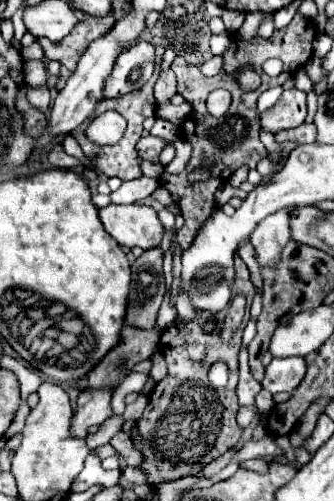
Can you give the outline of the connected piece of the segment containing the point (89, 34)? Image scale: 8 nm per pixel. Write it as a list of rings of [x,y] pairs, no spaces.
[[[87,17],[85,21],[79,21],[77,27],[59,43],[51,43],[47,39],[39,39],[41,47],[45,49],[45,57],[47,59],[57,59],[61,61],[69,71],[73,71],[73,67],[77,67],[77,59],[81,57],[81,51],[85,51],[85,47],[93,41],[99,39],[103,35],[105,29],[113,27],[115,17]]]

